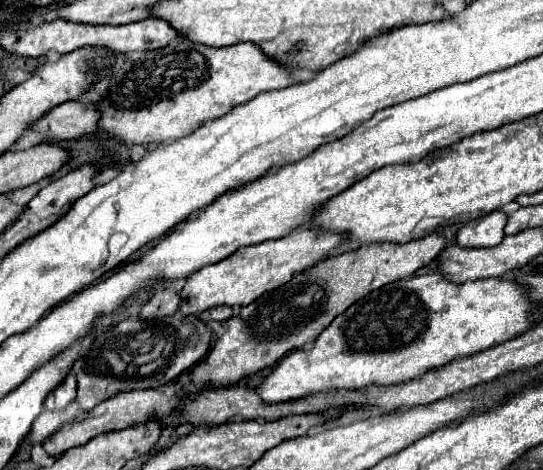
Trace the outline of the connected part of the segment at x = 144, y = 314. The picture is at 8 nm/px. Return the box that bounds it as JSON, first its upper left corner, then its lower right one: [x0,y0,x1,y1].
[139,289,181,321]

